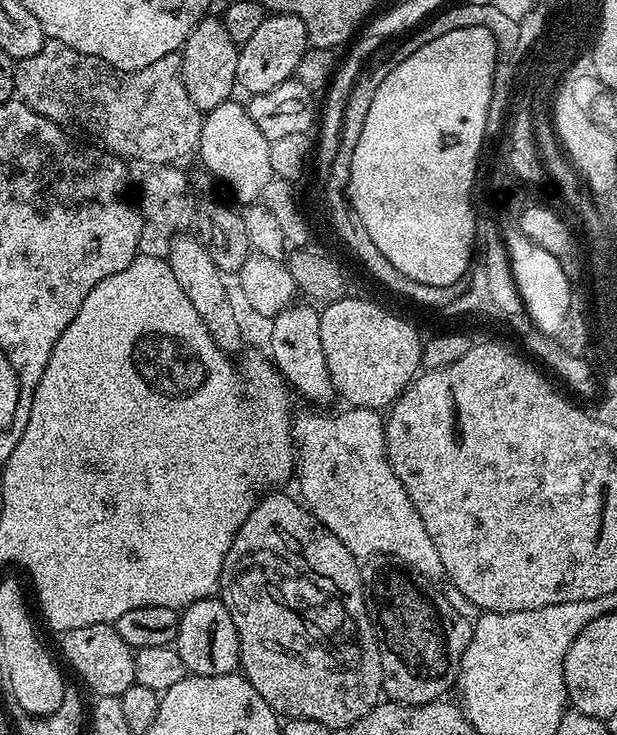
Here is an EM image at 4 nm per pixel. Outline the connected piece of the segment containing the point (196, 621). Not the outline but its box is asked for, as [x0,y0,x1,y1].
[175,598,240,676]

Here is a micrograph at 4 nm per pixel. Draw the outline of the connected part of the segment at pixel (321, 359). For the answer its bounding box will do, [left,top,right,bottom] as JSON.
[268,303,336,405]

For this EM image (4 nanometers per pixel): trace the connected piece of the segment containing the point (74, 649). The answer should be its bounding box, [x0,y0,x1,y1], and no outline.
[59,624,136,697]

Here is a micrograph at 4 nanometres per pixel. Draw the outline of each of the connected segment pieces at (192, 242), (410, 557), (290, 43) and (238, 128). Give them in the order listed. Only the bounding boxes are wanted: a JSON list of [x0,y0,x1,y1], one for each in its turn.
[[166,234,240,354],[292,406,444,579],[237,14,309,96],[198,98,274,202]]

